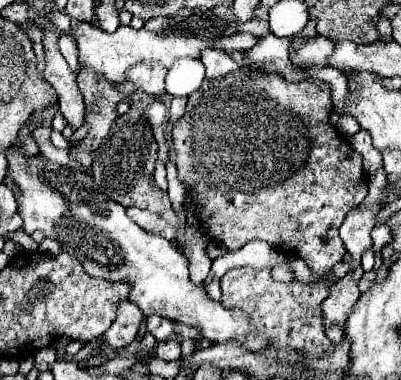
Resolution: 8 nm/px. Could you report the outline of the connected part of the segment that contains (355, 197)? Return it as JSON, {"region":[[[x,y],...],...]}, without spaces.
{"region":[[[242,67],[240,71],[228,75],[228,77],[220,79],[220,81],[204,79],[202,87],[188,97],[186,113],[174,125],[174,131],[172,131],[174,151],[176,151],[176,167],[178,167],[178,179],[186,187],[192,189],[194,201],[198,205],[200,227],[204,229],[204,233],[210,239],[222,241],[228,251],[238,251],[244,243],[248,243],[252,239],[262,239],[274,249],[280,249],[284,253],[292,253],[292,255],[302,257],[306,261],[306,265],[310,267],[310,271],[316,273],[316,275],[328,273],[334,263],[342,261],[342,257],[346,255],[346,247],[344,247],[344,243],[342,243],[342,239],[338,235],[338,229],[340,229],[346,213],[350,209],[358,207],[362,203],[362,199],[368,195],[368,179],[364,177],[364,171],[362,171],[362,155],[356,153],[354,149],[350,149],[348,141],[330,125],[330,113],[332,113],[330,91],[332,91],[330,85],[324,83],[324,81],[290,83],[278,73],[262,75],[262,73],[252,73],[248,67]]]}

